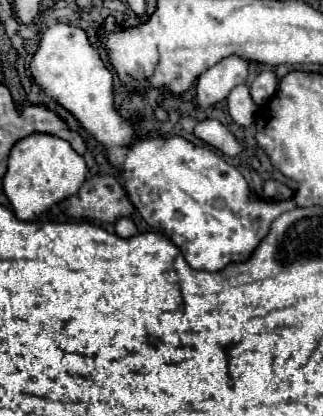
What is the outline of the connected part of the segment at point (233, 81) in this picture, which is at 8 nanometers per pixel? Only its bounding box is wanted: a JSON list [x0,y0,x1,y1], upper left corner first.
[196,55,248,109]

